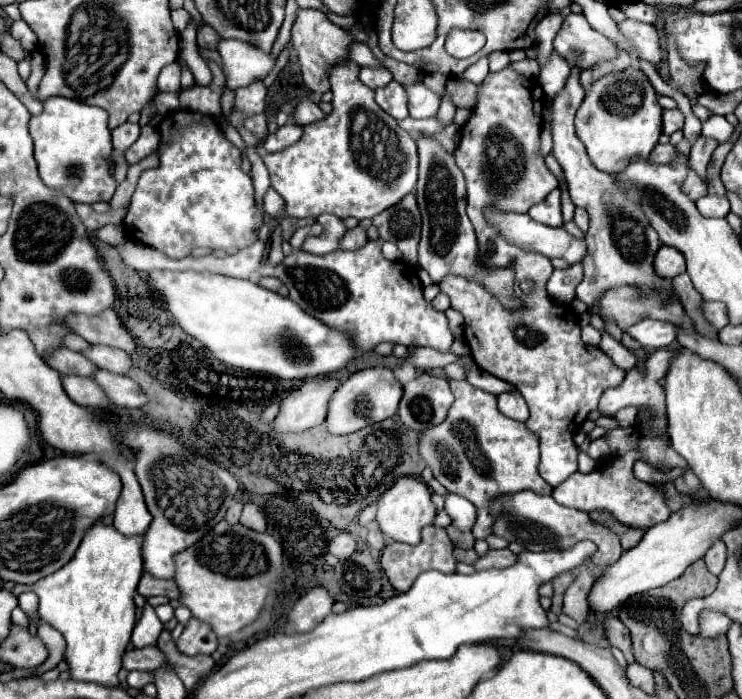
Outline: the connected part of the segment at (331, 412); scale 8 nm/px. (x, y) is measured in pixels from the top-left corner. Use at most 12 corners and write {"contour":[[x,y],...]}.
{"contour":[[388,368],[350,374],[328,402],[326,430],[352,434],[396,414]]}

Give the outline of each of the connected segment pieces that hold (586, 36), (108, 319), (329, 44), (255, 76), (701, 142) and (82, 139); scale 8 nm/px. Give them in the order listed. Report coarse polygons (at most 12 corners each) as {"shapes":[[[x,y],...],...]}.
{"shapes":[[[568,14],[554,50],[580,70],[616,58],[616,46]],[[112,308],[70,316],[70,328],[90,344],[136,354],[132,334]],[[298,10],[292,44],[310,92],[330,91],[329,71],[354,38],[320,10]],[[222,40],[230,90],[264,80],[272,54],[242,40]],[[698,136],[690,150],[690,166],[700,178],[718,142]],[[54,96],[30,118],[38,172],[72,202],[114,196],[108,112]]]}

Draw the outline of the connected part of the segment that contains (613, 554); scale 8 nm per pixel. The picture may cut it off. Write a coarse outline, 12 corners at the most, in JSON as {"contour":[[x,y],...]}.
{"contour":[[518,492],[492,502],[494,534],[530,552],[592,540],[598,568],[620,538],[552,496]]}

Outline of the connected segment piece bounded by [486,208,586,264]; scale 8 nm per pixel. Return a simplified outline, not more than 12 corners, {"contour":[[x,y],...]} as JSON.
{"contour":[[486,208],[508,242],[568,264],[584,260],[584,238],[528,214]]}

